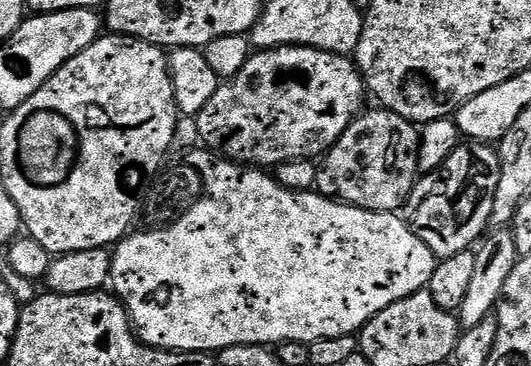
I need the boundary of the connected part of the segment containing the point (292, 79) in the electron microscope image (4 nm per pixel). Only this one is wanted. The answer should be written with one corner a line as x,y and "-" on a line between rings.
277,46
274,50
253,53
242,72
221,81
195,120
200,142
209,151
253,168
280,168
285,163
312,160
316,158
315,154
320,156
327,152
361,113
364,98
364,79
351,57
309,46

